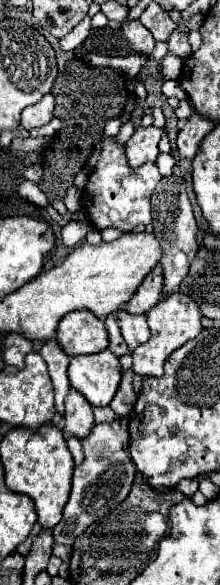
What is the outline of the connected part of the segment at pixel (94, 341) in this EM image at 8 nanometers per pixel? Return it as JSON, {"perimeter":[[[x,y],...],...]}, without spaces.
{"perimeter":[[[86,309],[68,313],[58,325],[56,339],[70,357],[100,353],[108,347],[108,331],[104,321]]]}

